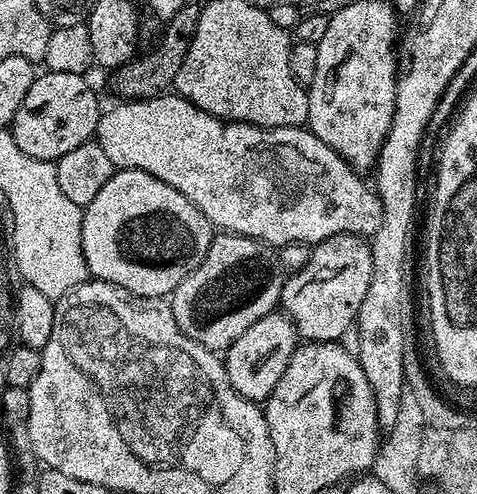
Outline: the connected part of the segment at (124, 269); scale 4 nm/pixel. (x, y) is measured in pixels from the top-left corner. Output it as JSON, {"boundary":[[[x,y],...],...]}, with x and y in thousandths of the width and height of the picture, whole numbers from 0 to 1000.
{"boundary":[[[245,344],[229,368],[212,377],[203,401],[174,421],[170,498],[184,553],[197,565],[243,575],[289,599],[356,601],[367,581],[421,538],[444,484],[444,453],[421,425],[413,425],[413,417],[405,417],[405,409],[396,409],[396,401],[388,401],[388,393],[296,344]]]}

